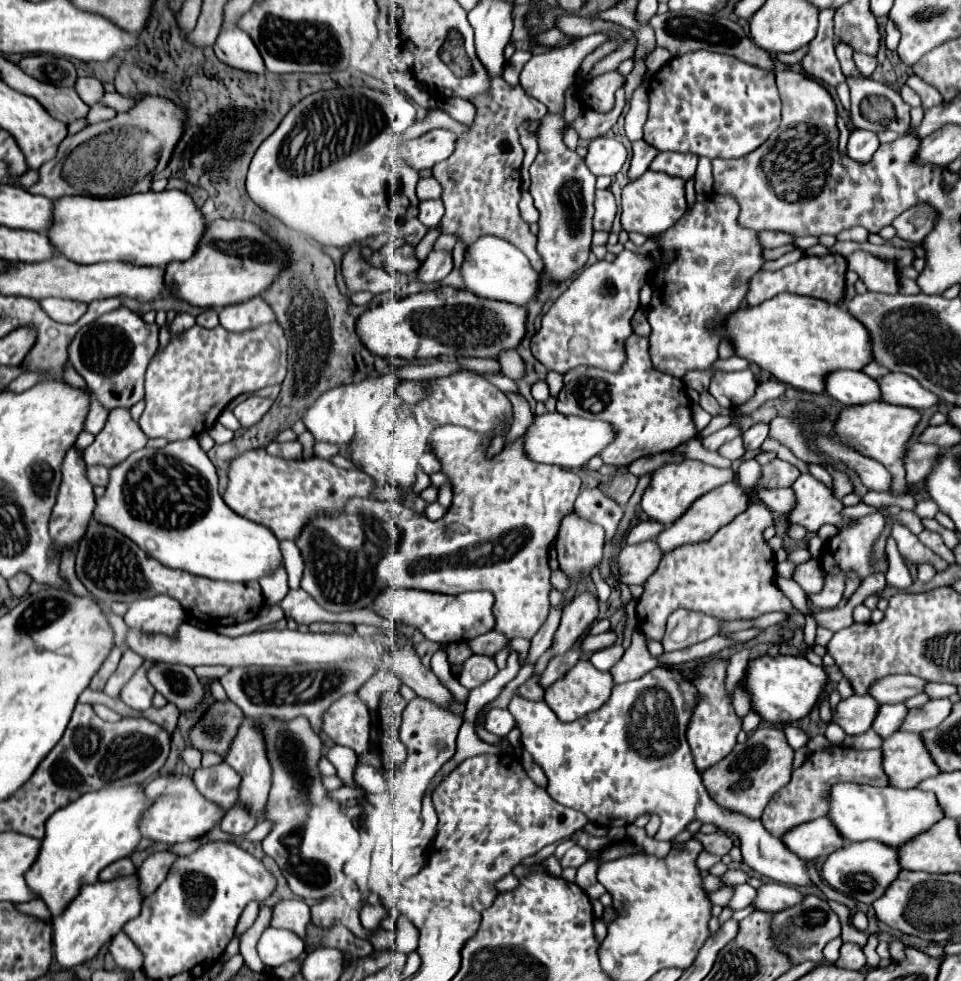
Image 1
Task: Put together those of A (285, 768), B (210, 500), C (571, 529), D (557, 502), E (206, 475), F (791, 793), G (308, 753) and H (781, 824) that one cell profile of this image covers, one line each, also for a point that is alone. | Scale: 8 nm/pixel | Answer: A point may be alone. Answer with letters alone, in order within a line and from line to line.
A G
B E
C
D
F H

